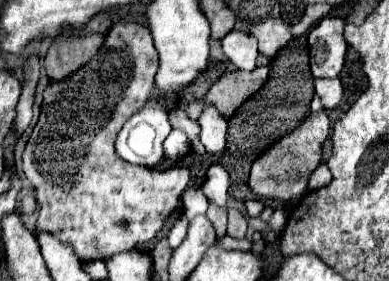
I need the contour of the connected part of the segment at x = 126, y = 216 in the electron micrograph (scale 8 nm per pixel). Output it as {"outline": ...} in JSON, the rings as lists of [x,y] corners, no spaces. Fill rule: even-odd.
{"outline":[[[118,22],[108,32],[102,50],[86,66],[62,82],[52,82],[44,92],[42,114],[24,148],[22,168],[26,178],[34,184],[40,202],[36,228],[52,232],[62,242],[70,242],[80,260],[104,260],[104,256],[114,252],[150,242],[178,206],[178,200],[191,180],[188,167],[175,166],[158,171],[122,162],[114,156],[114,138],[124,122],[148,102],[156,70],[158,54],[150,30],[142,24]]]}

